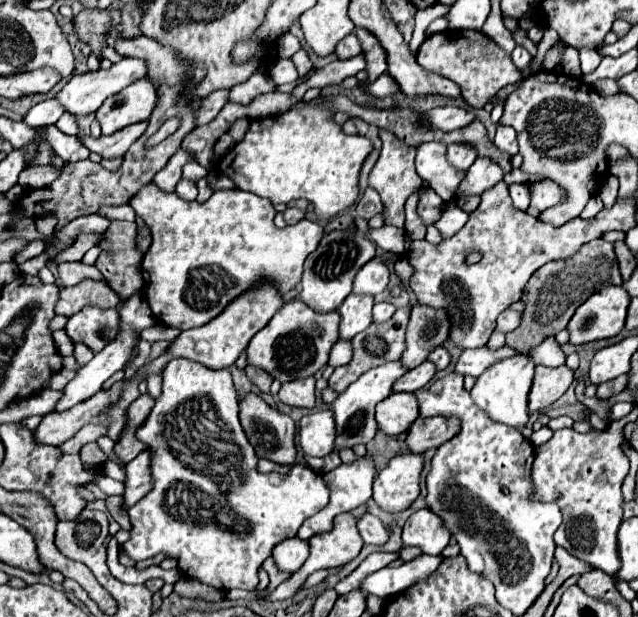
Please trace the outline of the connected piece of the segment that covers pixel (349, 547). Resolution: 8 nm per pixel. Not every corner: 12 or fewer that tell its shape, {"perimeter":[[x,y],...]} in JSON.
{"perimeter":[[357,517],[309,539],[311,555],[267,601],[287,599],[319,569],[353,561],[363,547]]}

